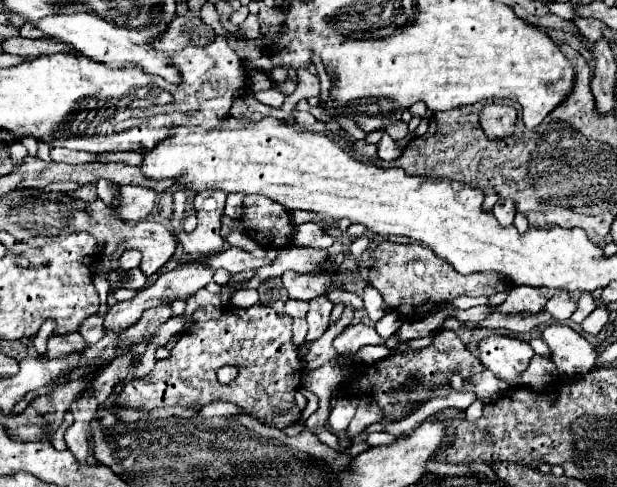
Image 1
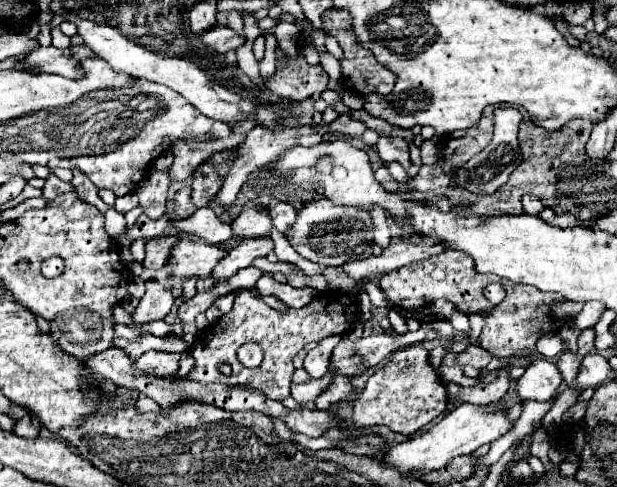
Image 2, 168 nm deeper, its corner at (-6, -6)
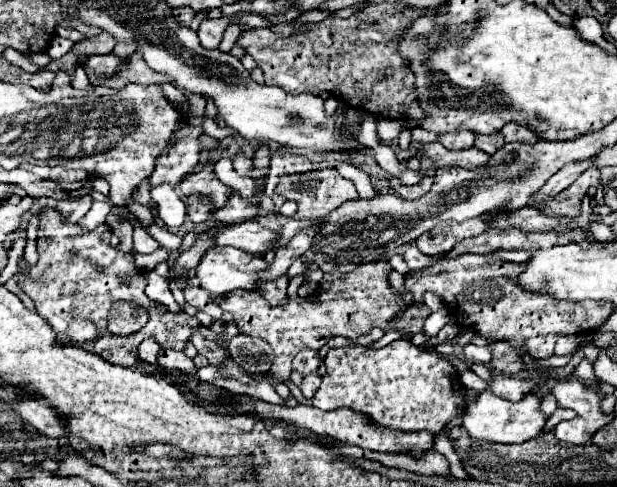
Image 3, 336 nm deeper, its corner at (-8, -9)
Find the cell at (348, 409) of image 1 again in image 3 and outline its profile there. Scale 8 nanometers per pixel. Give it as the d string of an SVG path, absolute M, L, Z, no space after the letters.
M399 339L387 347L333 347L325 357L327 375L323 377L319 391L313 397L313 407L323 411L333 411L341 407L351 407L355 411L365 411L383 427L397 427L401 431L443 431L445 425L465 413L465 391L457 377L457 369L439 353L431 353L415 347L409 339Z

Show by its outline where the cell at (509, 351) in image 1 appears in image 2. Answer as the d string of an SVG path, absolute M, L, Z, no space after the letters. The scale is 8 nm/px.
M533 360L519 380L511 382L511 388L521 400L545 402L555 396L557 386L561 384L561 374L549 360Z

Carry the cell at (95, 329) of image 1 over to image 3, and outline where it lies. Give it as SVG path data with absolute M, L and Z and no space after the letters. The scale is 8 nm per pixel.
M149 337L149 339L145 339L141 345L139 345L139 357L145 361L145 363L151 363L151 365L155 365L157 363L157 353L159 353L159 345Z

